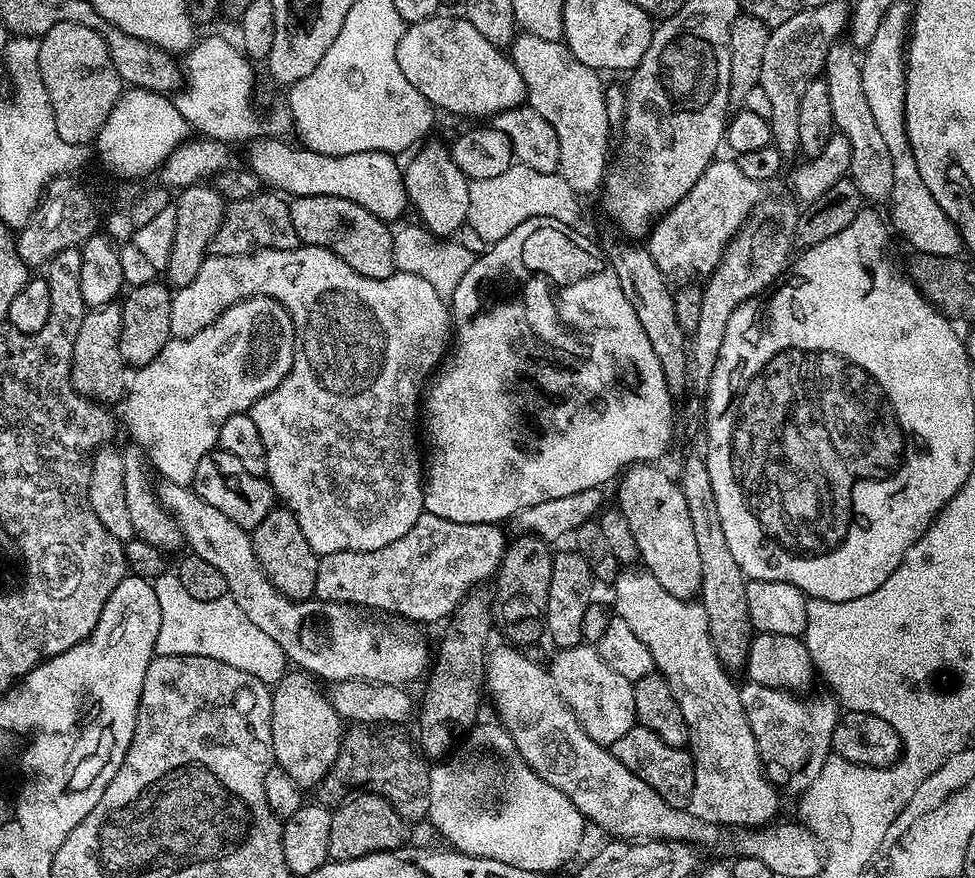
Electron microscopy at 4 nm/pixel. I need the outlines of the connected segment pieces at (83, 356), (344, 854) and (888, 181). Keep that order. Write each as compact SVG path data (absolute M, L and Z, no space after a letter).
M113 302L85 311L72 355L72 384L83 394L105 406L119 405L126 395L126 365L120 349L122 314L120 304Z
M362 792L345 799L332 812L330 822L330 850L328 851L329 861L333 860L353 860L362 858L366 854L375 852L389 852L395 848L405 847L408 836L409 825L390 806L386 798L376 796L373 792Z
M837 42L830 46L830 50L826 54L826 62L824 63L824 70L822 73L823 79L828 82L828 89L830 90L830 110L832 111L832 123L834 125L835 131L846 137L850 142L852 149L850 150L850 166L848 171L850 173L850 179L854 182L854 186L858 186L861 197L868 202L876 202L872 200L884 200L887 201L892 194L892 183L894 182L894 169L891 165L890 150L886 146L886 141L882 139L881 132L878 131L877 123L874 122L874 113L870 111L870 105L866 103L866 94L862 90L862 70L860 69L861 61L858 59L857 53L856 56L851 52L850 49L844 45L844 42Z

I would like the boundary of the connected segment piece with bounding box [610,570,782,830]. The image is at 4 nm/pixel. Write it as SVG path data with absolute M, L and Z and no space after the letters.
M647 570L640 572L621 571L610 585L612 600L616 603L615 615L630 625L630 630L638 634L638 639L650 650L650 658L656 663L655 671L661 672L670 682L670 691L674 693L674 702L682 709L682 718L686 718L688 748L694 762L694 786L687 802L688 811L702 822L727 826L737 824L740 830L749 826L768 826L777 819L781 793L765 772L760 758L758 744L747 721L747 712L742 708L740 688L731 680L729 673L719 660L710 634L710 626L704 605L695 599L683 600L669 594Z

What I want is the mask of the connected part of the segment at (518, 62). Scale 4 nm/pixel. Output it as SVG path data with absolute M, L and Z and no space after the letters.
M524 32L517 35L510 45L510 59L512 64L522 76L524 83L524 95L527 107L533 108L550 126L554 128L554 134L558 136L558 169L559 176L566 180L571 190L577 194L592 192L601 187L605 175L610 167L608 160L608 127L610 121L606 110L606 98L604 90L605 81L600 81L601 73L583 62L578 62L571 53L568 45L560 40L547 40L538 38L534 34Z

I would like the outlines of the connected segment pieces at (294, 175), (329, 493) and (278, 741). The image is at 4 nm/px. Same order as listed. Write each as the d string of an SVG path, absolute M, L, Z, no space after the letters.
M280 140L255 141L251 147L252 156L248 162L250 169L260 182L273 191L283 195L298 197L336 197L346 201L352 201L356 205L362 206L368 213L374 214L374 218L385 222L399 221L405 211L409 211L408 195L404 185L404 169L401 161L395 155L386 152L360 151L358 154L348 155L324 155L321 152L307 149L303 146L292 148L290 145Z
M297 246L290 250L267 248L261 252L251 252L248 256L209 255L202 262L202 270L198 270L194 282L190 282L190 286L177 288L172 293L170 330L173 337L185 340L198 334L198 330L210 326L227 308L249 296L272 296L279 304L286 306L296 327L296 357L286 378L277 388L254 401L250 409L254 426L258 426L258 434L262 434L262 446L266 446L266 479L272 485L273 493L284 492L283 507L289 508L294 514L306 542L310 542L319 557L339 552L382 550L382 546L390 546L390 542L402 538L402 534L406 534L406 530L410 530L410 526L414 526L414 522L418 522L418 518L425 512L422 452L418 447L418 405L421 403L426 381L449 351L450 337L454 332L445 297L440 296L438 290L434 290L434 286L426 282L426 278L418 278L414 274L395 271L390 278L366 278L346 266L346 262L342 262L342 258L335 256L328 248Z
M288 670L271 689L272 754L278 767L286 770L286 774L290 774L290 778L294 778L294 782L302 790L312 790L321 784L330 766L334 766L334 758L342 755L342 721L328 700L325 689L320 689L319 686L321 687L307 672Z

